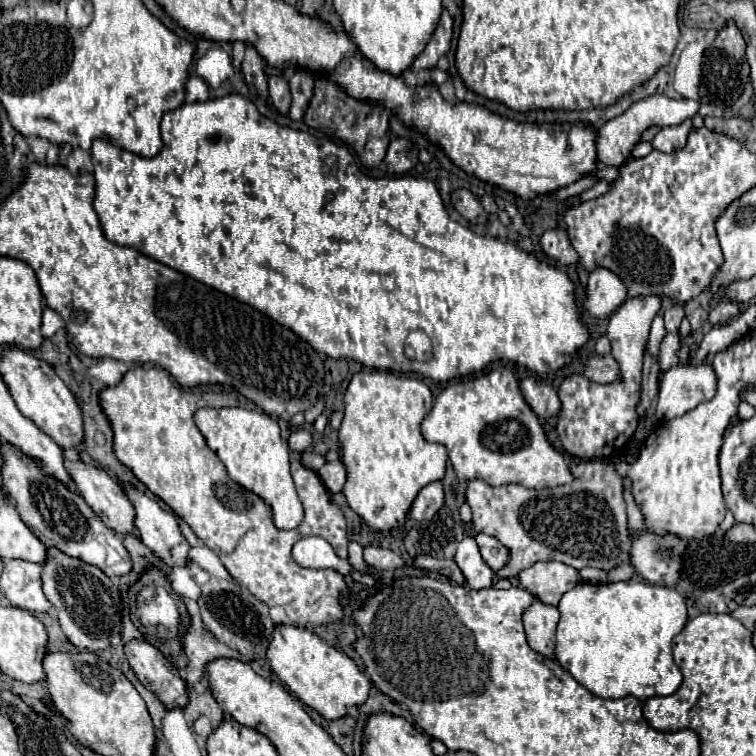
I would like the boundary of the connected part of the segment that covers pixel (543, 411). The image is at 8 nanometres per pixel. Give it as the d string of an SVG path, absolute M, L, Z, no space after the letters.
M526 377L526 379L520 381L520 389L522 389L524 399L528 401L528 405L532 407L532 411L540 419L558 415L558 411L560 411L560 399L558 399L556 391L548 383L538 381L534 377Z

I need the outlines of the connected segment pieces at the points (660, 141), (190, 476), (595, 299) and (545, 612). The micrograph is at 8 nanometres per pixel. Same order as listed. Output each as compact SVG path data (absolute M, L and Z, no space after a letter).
M684 121L682 125L672 125L672 127L662 127L658 135L652 139L652 147L662 151L662 153L672 153L678 151L686 145L688 131L690 131L690 121Z
M138 367L134 371L128 371L124 379L116 387L108 387L100 393L102 409L108 415L112 429L114 429L114 453L116 457L132 469L132 473L156 495L160 497L180 519L184 519L190 529L196 533L198 539L206 547L210 547L224 567L230 571L234 581L242 587L246 587L256 599L264 601L266 605L274 607L280 605L286 609L288 617L296 625L330 625L342 619L344 609L338 601L338 595L342 589L346 589L344 575L338 573L336 569L308 569L300 567L292 559L292 545L304 537L318 535L334 547L336 555L346 559L348 557L348 523L344 517L344 511L340 505L332 501L332 493L326 489L326 485L320 481L318 473L312 469L306 469L302 463L292 463L292 477L296 483L298 497L304 507L304 519L302 523L292 529L284 531L278 529L272 521L270 507L252 491L246 491L238 483L234 483L228 477L228 471L224 463L218 459L218 455L206 445L204 435L198 431L194 423L194 413L200 409L198 407L198 393L182 389L162 367L150 367L148 371Z
M602 267L590 273L584 307L592 317L608 317L624 301L626 301L626 287L614 273Z
M534 597L532 605L526 607L522 621L528 637L528 645L546 657L554 657L554 635L558 625L558 609L554 605L546 605Z

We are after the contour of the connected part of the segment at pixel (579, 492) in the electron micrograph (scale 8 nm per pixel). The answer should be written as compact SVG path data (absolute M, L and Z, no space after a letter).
M578 461L572 465L574 481L564 487L544 491L526 489L516 483L490 487L484 481L470 481L466 503L472 507L474 531L502 541L510 549L510 563L498 571L498 577L516 579L518 571L536 561L562 561L574 569L598 567L612 569L628 561L630 529L626 503L622 497L622 479L608 461Z

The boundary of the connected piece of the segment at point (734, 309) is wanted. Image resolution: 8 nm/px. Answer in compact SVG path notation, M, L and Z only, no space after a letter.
M722 299L722 301L710 311L708 321L710 321L712 325L716 325L716 323L726 325L726 323L730 323L734 317L738 317L738 315L740 315L738 305L732 303L732 301L728 301L728 299Z

